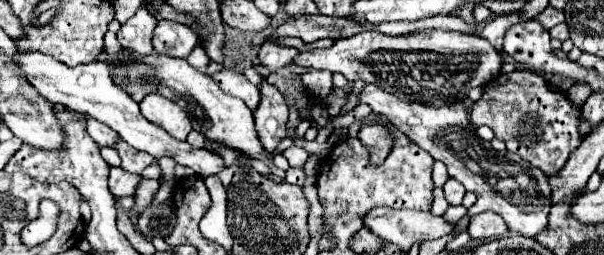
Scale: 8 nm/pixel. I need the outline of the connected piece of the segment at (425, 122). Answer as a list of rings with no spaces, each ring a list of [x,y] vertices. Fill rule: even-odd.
[[[374,84],[364,88],[358,102],[368,104],[376,114],[386,116],[390,124],[406,132],[406,136],[432,154],[434,160],[444,162],[448,174],[462,182],[468,192],[476,194],[478,200],[468,210],[468,216],[492,210],[504,218],[508,230],[528,238],[534,238],[548,226],[548,212],[552,206],[552,188],[548,188],[548,176],[520,156],[512,152],[496,152],[490,142],[478,138],[476,126],[468,120],[468,112],[462,104],[446,104],[440,108],[416,104],[400,100]]]

